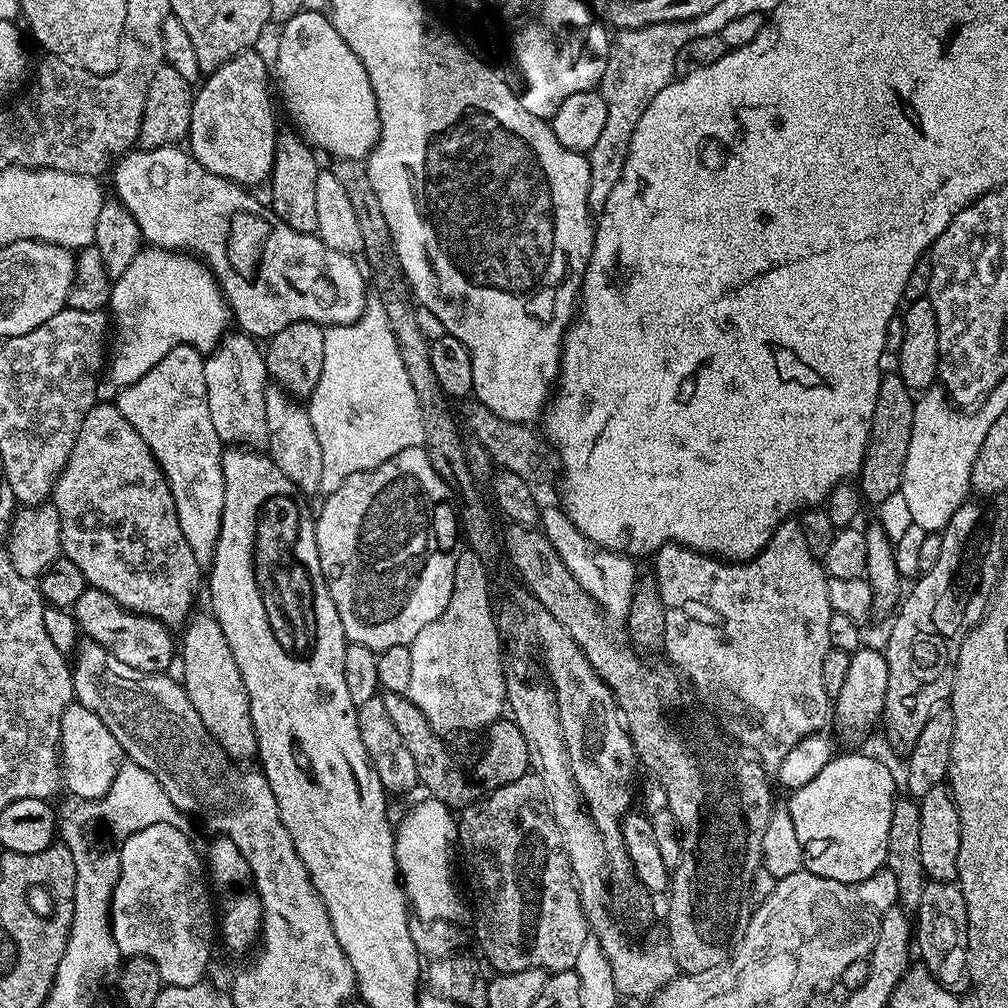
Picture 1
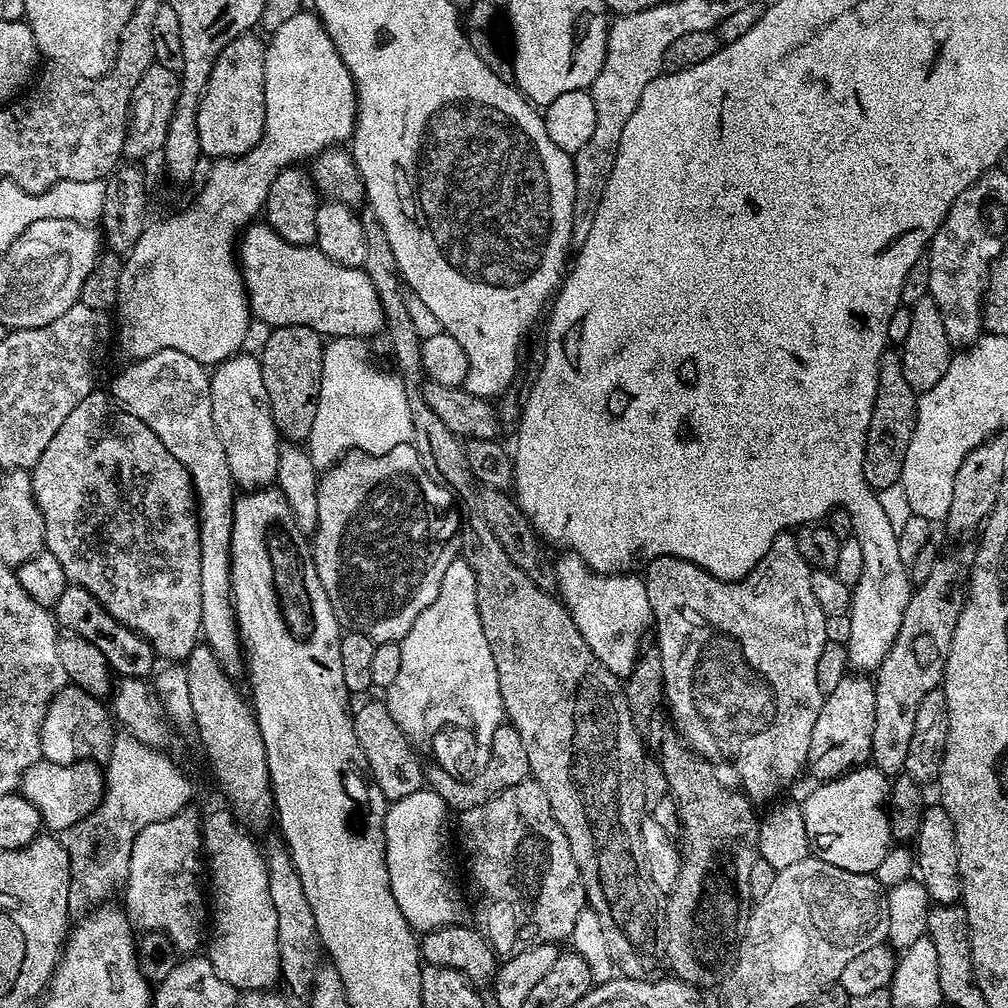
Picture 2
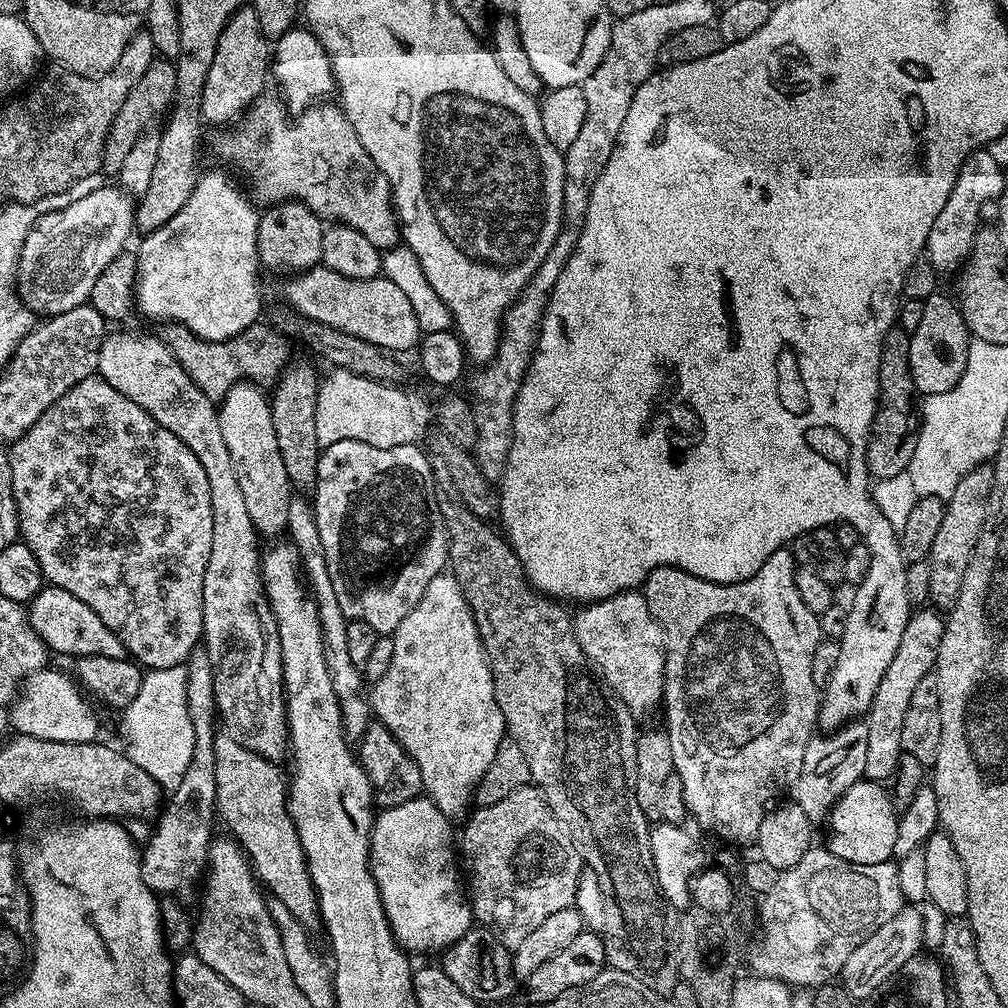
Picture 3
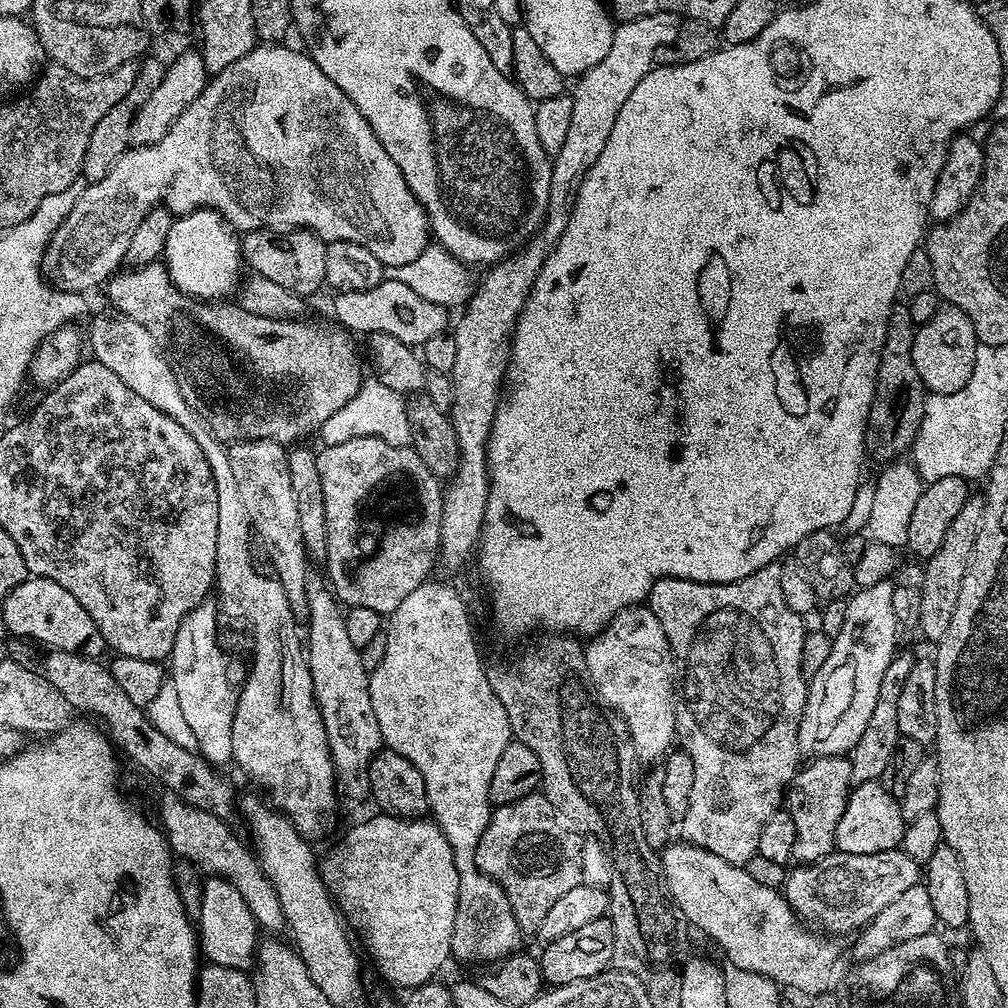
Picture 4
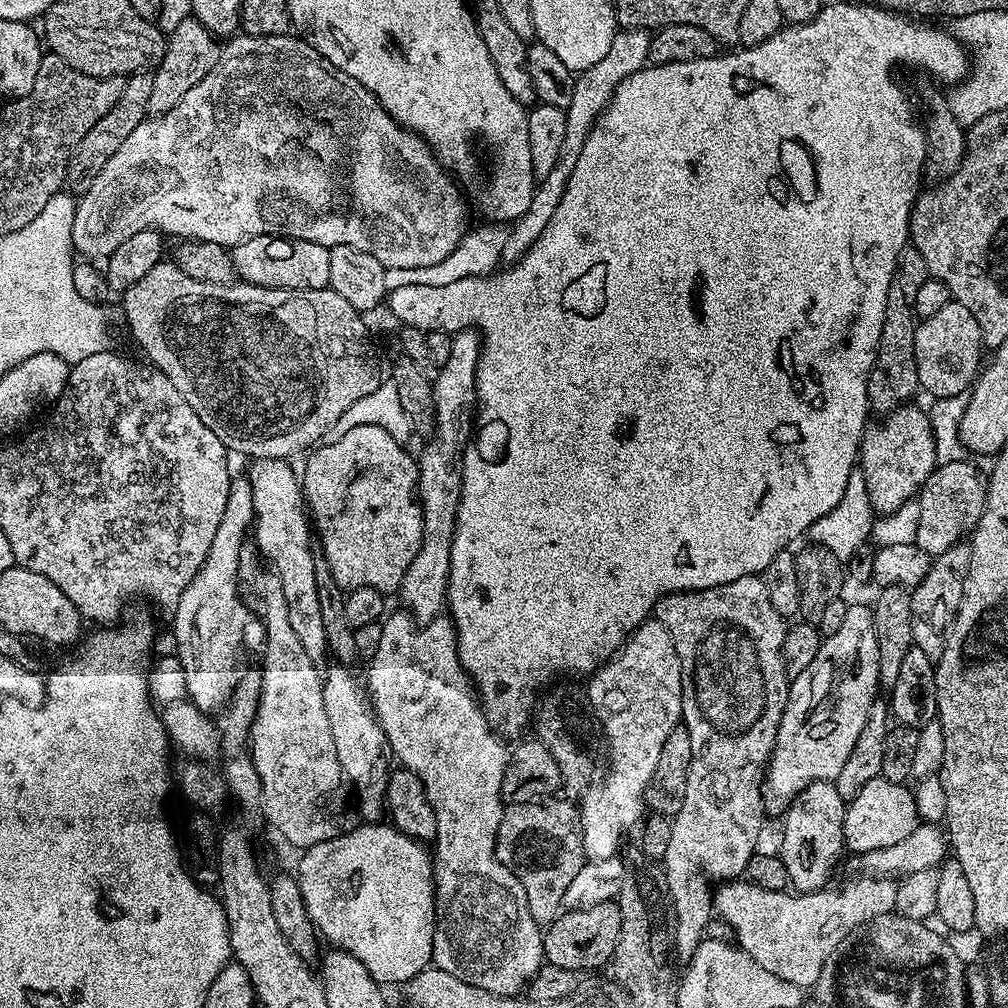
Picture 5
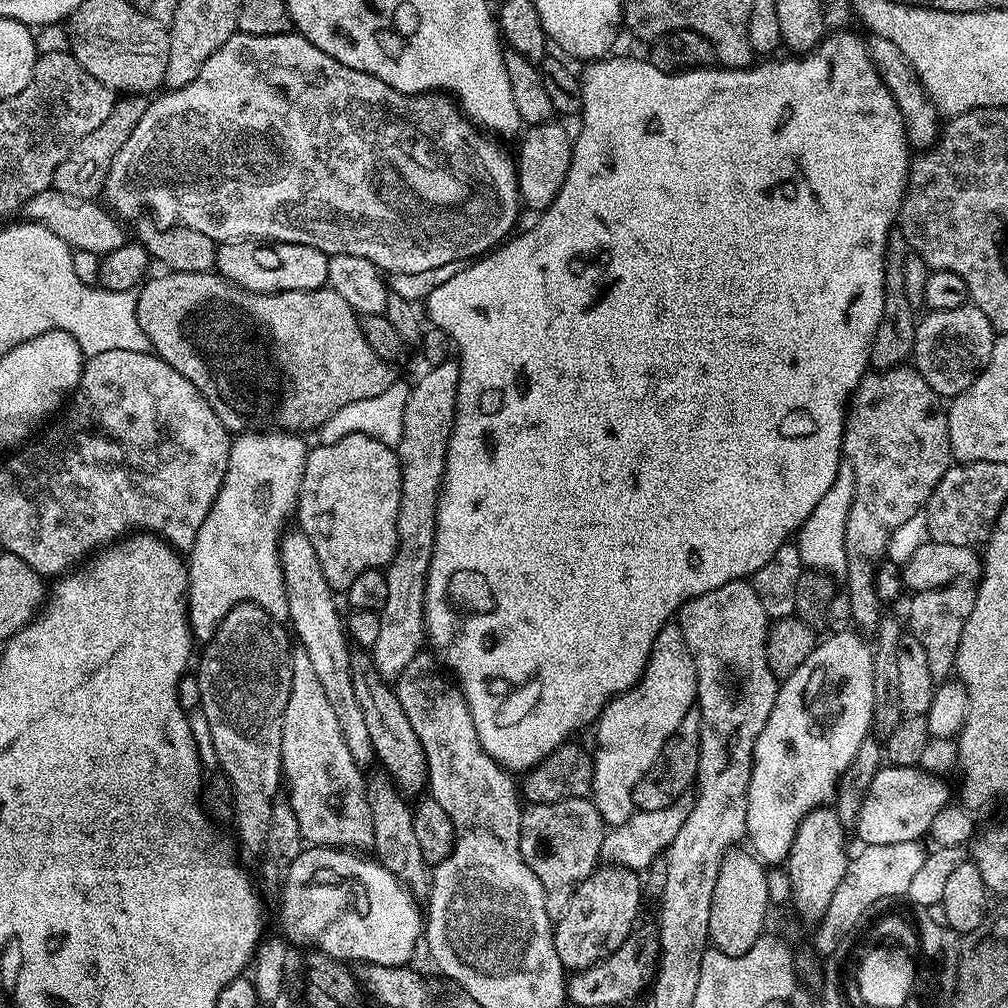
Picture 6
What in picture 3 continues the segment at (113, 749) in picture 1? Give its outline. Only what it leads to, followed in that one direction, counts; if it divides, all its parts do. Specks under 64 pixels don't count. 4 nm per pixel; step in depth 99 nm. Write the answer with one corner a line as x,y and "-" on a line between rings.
52,671
33,672
24,681
16,699
12,701
11,727
16,728
15,731
21,736
46,738
50,742
93,743
97,739
95,710
84,701
85,693
70,676
69,679
60,672

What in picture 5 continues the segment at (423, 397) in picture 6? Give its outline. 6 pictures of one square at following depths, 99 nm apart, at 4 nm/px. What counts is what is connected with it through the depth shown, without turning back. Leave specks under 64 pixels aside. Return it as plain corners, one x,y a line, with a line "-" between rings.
475,330
457,332
452,336
450,342
450,358
439,365
437,376
432,380
434,390
434,410
436,411
436,430
434,439
424,449
418,452
418,499
422,510
422,522
424,533
422,534
422,546
410,562
410,570
406,570
406,578
402,578
398,589
398,597
405,609
410,613
417,625
428,624
445,611
448,599
448,575
450,574
450,550
454,542
454,530
456,529
456,515
458,514
458,502
462,490
462,470
464,469
464,445
469,439
474,428
474,417
478,412
478,401
476,398
476,367
480,357
480,346
482,337

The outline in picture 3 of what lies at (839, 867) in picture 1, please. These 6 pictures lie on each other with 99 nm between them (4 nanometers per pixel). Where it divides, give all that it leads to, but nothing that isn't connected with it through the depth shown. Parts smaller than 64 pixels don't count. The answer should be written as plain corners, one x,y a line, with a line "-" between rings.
862,779
852,784
829,812
826,847
838,858
862,866
874,866
874,862
892,860
896,856
894,838
898,834
897,819
898,810
892,805
887,787
875,780

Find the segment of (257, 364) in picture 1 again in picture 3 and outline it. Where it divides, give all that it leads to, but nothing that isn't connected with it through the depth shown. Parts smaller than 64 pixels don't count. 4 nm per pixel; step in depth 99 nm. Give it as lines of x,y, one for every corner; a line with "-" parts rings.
238,382
233,388
224,395
224,399
219,401
218,411
220,414
220,429
222,430
222,442
226,442
226,450
230,450
230,462
234,462
234,474
238,474
238,487
242,489
242,495
246,502
246,511
250,513
250,522
256,527
257,533
264,532
281,532
283,533
288,527
288,502
294,495
288,483
288,475
286,474
286,466
282,466
282,454
278,454
278,438
274,438
274,422
272,421
272,406
266,397
266,392
259,384
251,382

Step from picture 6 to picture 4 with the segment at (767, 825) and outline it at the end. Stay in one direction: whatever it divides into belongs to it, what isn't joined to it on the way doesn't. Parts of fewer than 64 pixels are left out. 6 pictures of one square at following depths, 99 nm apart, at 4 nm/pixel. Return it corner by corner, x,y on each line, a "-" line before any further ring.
893,581
878,582
878,586
855,593
856,600
847,601
846,622
837,636
832,637
832,649
818,674
810,677
804,717
798,726
798,746
805,757
843,756
862,738
866,722
878,702
882,674
898,651
898,625
891,602

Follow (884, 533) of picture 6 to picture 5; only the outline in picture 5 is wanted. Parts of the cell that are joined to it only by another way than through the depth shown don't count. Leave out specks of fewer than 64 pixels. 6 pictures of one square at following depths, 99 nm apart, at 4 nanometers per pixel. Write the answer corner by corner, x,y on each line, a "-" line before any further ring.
909,402
883,417
881,424
869,423
860,443
858,468
865,475
873,513
889,514
917,499
920,487
938,467
932,418

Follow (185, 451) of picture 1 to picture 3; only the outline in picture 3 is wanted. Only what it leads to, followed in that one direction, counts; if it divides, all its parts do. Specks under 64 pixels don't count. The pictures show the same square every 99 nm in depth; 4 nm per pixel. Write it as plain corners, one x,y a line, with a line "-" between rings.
109,331
104,337
98,354
98,375
106,382
110,382
110,386
114,386
114,390
118,390
118,394
126,394
126,398
130,398
130,402
138,402
138,406
142,406
142,410
150,413
159,424
166,426
166,430
170,430
170,434
174,434
182,442
186,442
186,446
190,446
190,450
194,450
194,458
198,458
198,462
202,462
202,470
206,470
206,479
210,481
210,502
214,510
214,542
210,545
210,562
206,562
206,578
202,582
202,626
204,627
202,651
208,655
208,661
214,674
216,710
219,719
222,721
222,728
224,724
223,731
230,738
234,738
234,742
242,742
242,746
246,746
246,750
254,750
267,760
279,761
279,756
283,752
285,755
289,751
288,715
284,709
284,671
282,670
280,639
276,633
276,619
272,617
272,608
268,604
268,597
264,595
264,582
260,579
262,554
260,550
256,550
258,533
256,527
250,522
250,513
246,511
246,502
242,495
242,489
238,487
238,474
234,474
234,462
230,462
230,450
226,450
226,442
222,442
220,414
217,405
210,398
206,398
206,394
202,394
202,390
198,390
198,386
190,378
190,374
186,374
186,370
182,370
178,358
164,345
163,339
157,337
155,340
152,336
139,336
136,332

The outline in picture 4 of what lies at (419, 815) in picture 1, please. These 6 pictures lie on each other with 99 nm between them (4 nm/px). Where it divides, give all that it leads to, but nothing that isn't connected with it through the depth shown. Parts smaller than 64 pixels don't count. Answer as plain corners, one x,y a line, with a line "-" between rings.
375,815
354,825
344,841
325,860
323,857
318,869
337,909
349,921
360,924
360,936
381,974
403,990
411,990
435,981
444,963
449,963
460,872
454,866
450,842
446,842
446,834
442,834
435,819

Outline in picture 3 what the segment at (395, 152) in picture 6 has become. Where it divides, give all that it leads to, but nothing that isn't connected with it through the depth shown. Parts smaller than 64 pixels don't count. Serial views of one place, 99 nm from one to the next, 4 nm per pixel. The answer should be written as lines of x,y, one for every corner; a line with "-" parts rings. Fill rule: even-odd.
261,94
252,101
235,126
221,131
224,133
213,142
212,148
226,163
233,164
238,171
248,175
247,187
257,205
271,206
282,204
286,200
296,200
325,222
345,224
358,230
358,234
370,238
376,248
394,248
401,239
401,234
392,207
390,186
382,170
378,170
370,154
366,154
362,142
358,142
358,134
354,134
354,126
350,126
344,109
335,103
328,103
332,102
317,102
295,118
290,118
290,112
279,95
-
105,186
88,192
78,202
70,202
62,210
47,212
40,216
38,222
26,234
26,242
20,251
20,261
16,267
16,290
21,300
32,309
33,313
47,318
57,316
66,310
74,310
78,306
89,303
92,299
94,282
98,282
98,274
114,262
120,253
125,251
128,235
134,232
133,225
134,200
119,187

